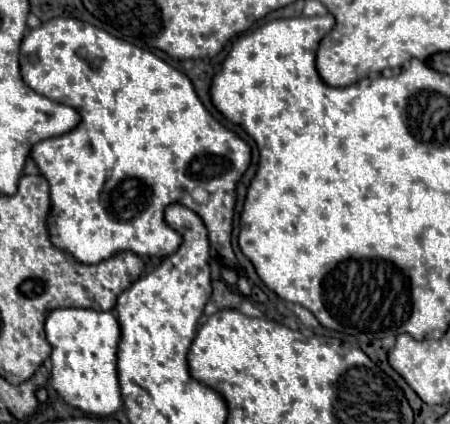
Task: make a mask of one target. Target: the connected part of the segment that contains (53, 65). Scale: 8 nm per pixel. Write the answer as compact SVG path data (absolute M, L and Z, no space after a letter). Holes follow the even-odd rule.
M53 18L49 22L45 22L43 26L31 30L25 38L23 38L23 44L21 44L21 76L23 80L39 94L55 100L55 102L61 102L61 104L67 104L71 108L75 108L79 114L81 114L81 122L75 130L63 134L63 136L55 136L55 138L47 138L47 140L41 140L33 152L31 152L31 158L37 162L41 174L47 178L49 182L49 188L51 188L51 214L49 214L49 220L47 220L47 226L49 226L49 234L51 234L51 240L55 246L59 246L61 250L67 250L71 252L79 262L83 264L97 264L97 262L103 262L107 258L111 258L113 254L117 252L123 252L123 250L131 250L139 256L169 256L173 254L179 244L181 244L181 236L165 222L163 218L163 212L169 204L185 204L189 206L191 210L195 210L207 230L209 230L209 240L211 240L211 248L215 250L217 258L219 258L219 264L221 266L231 266L235 264L235 254L233 254L233 248L231 248L231 232L233 232L233 214L235 214L235 200L237 200L237 194L235 194L235 188L237 188L237 182L241 180L241 176L245 174L245 170L249 168L251 164L251 148L245 140L241 140L235 132L227 130L225 126L221 126L211 114L209 110L203 106L203 102L199 100L191 80L175 70L173 66L169 66L167 62L163 62L159 56L155 56L153 52L149 50L141 50L139 46L135 44L129 44L121 38L115 38L111 36L109 32L93 26L93 24L87 24L87 22L81 22L77 18ZM195 186L203 186L211 198L207 204L195 204L191 200L191 190Z

